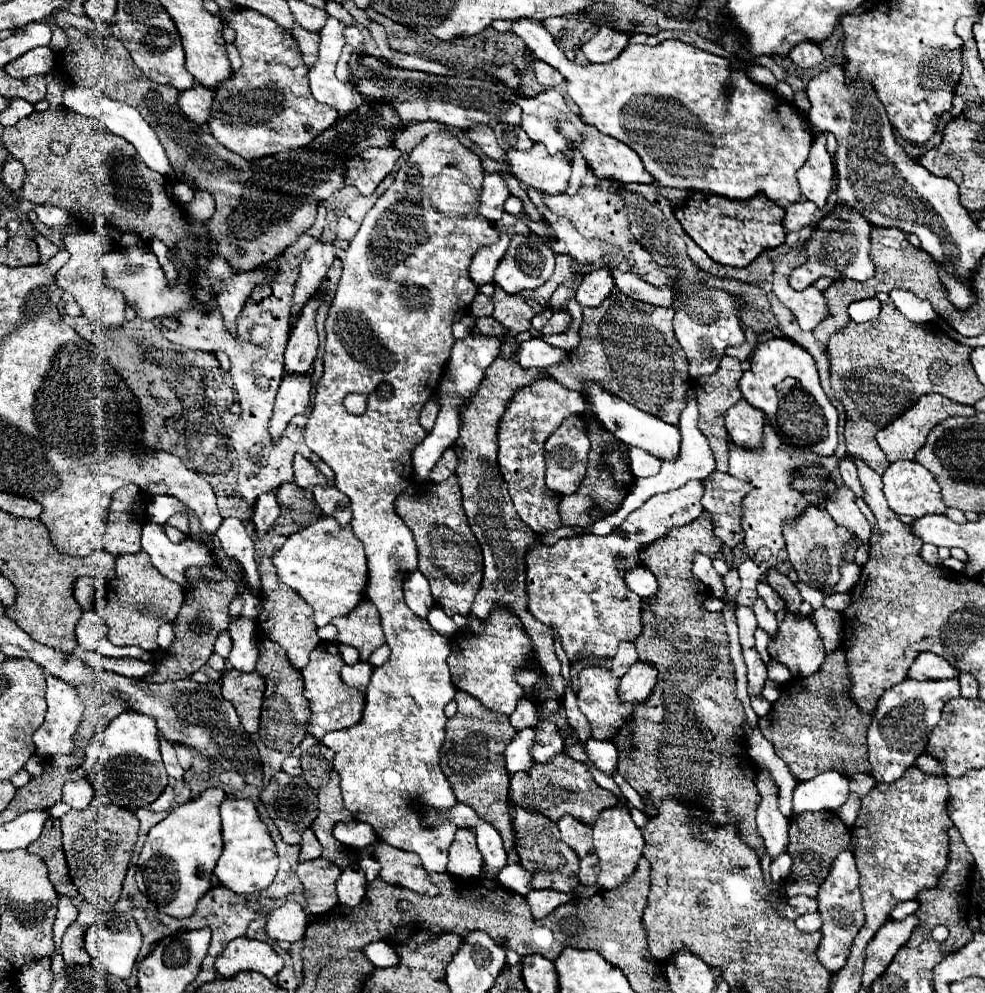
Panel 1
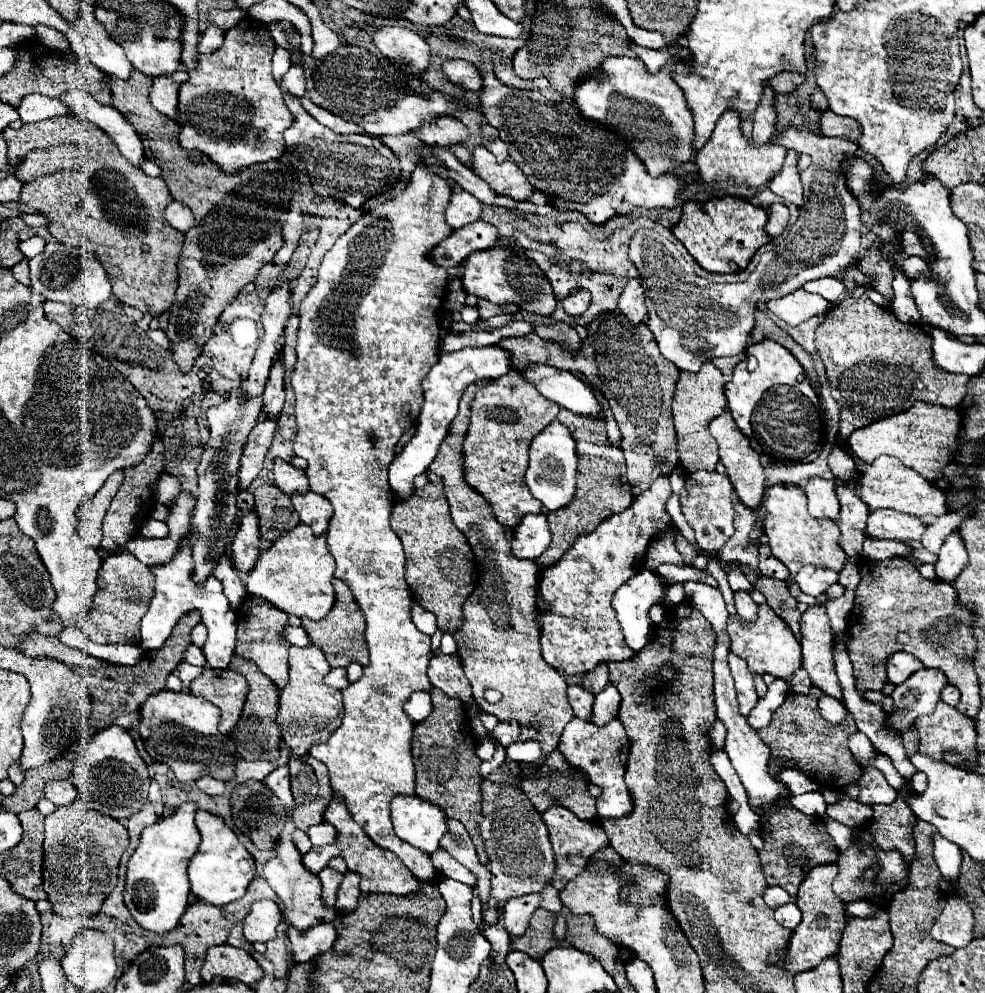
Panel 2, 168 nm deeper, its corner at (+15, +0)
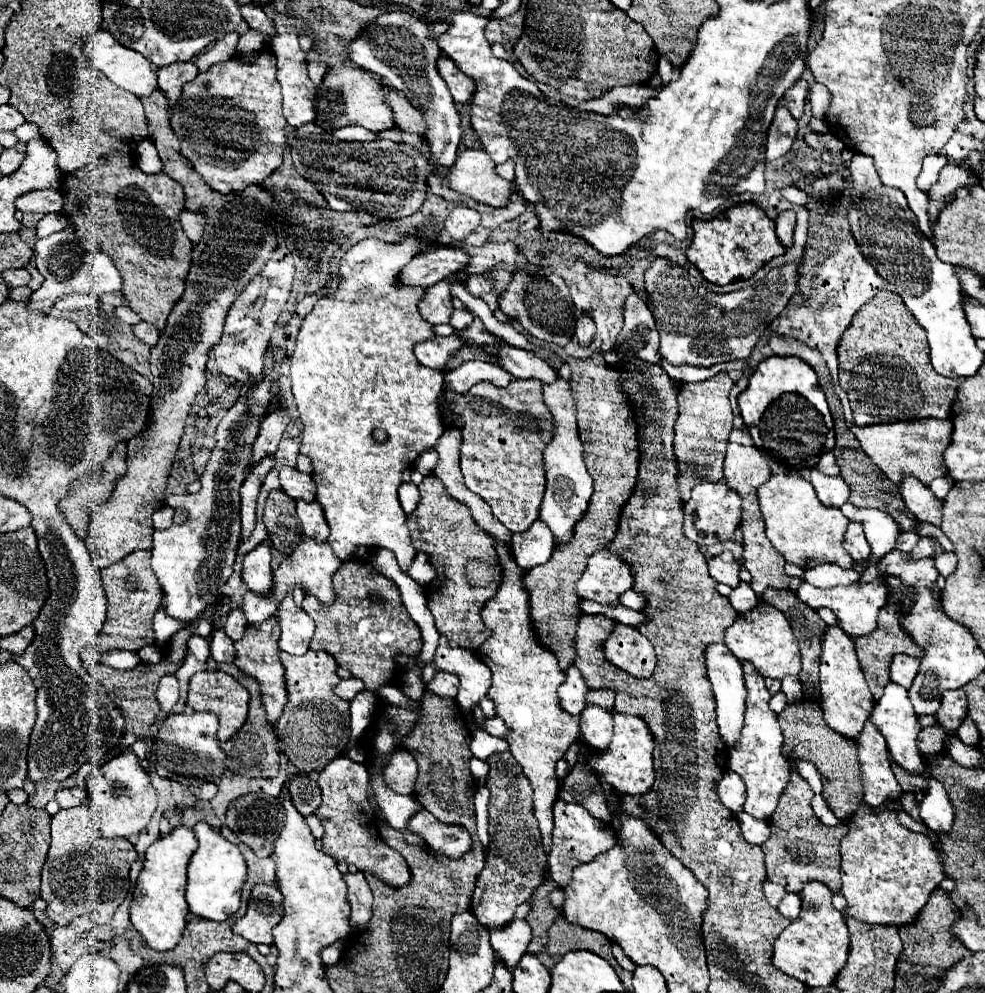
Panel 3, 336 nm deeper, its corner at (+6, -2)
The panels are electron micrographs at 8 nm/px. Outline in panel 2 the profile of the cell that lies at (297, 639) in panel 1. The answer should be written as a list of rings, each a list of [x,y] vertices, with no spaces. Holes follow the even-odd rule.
[[[256,595],[246,597],[246,601],[236,609],[238,615],[238,643],[236,643],[236,655],[242,655],[258,665],[258,669],[268,675],[278,689],[284,689],[288,683],[288,649],[290,645],[280,639],[280,631],[288,627],[288,615],[280,611],[278,607],[272,607],[270,603],[264,603],[264,599],[256,599]]]

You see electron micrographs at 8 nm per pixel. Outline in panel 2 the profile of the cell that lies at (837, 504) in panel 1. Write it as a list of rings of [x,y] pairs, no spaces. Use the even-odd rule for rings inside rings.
[[[812,477],[806,487],[806,497],[808,497],[808,511],[816,519],[832,519],[836,521],[840,515],[840,505],[834,489],[834,481],[822,479],[822,477]]]

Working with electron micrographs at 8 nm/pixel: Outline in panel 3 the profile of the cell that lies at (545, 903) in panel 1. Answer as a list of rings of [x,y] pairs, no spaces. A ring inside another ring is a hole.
[[[515,919],[501,931],[489,929],[489,933],[491,933],[491,947],[495,951],[497,961],[507,965],[507,969],[513,969],[519,963],[519,959],[525,955],[527,945],[531,941],[531,929],[527,921]]]

